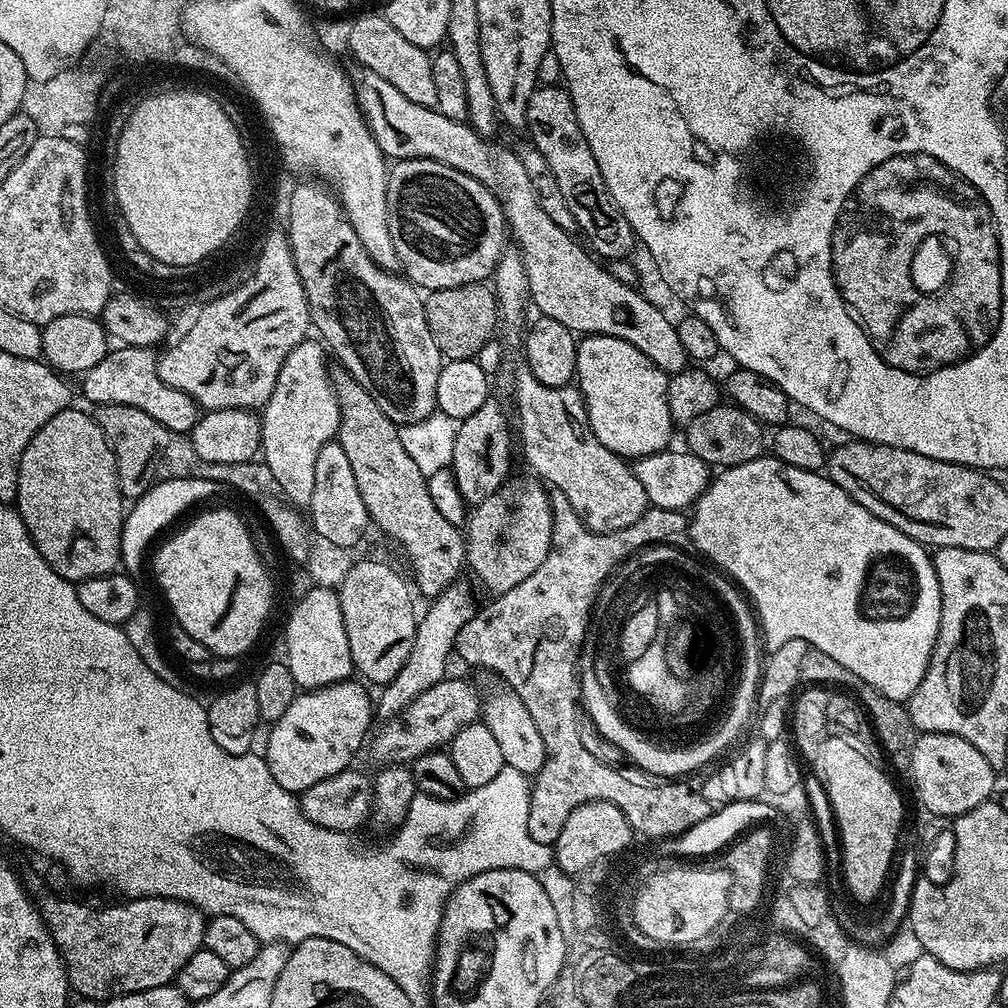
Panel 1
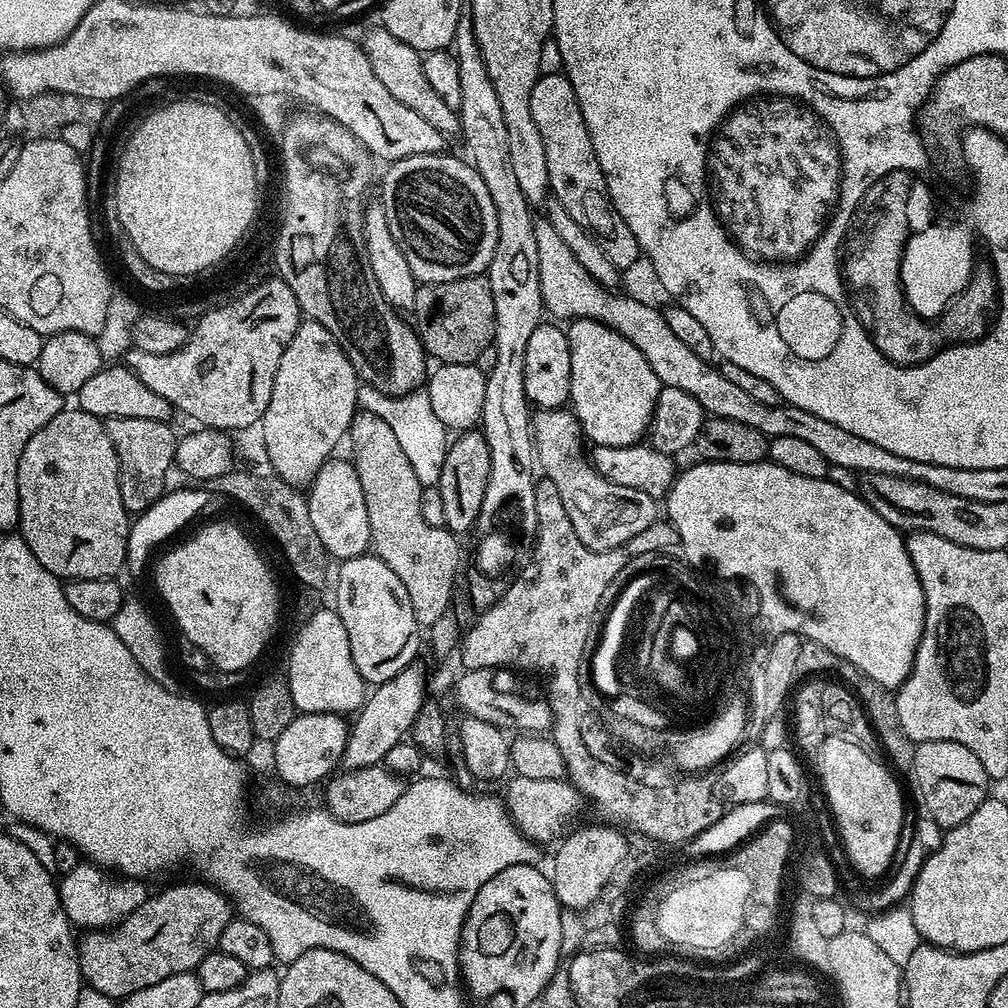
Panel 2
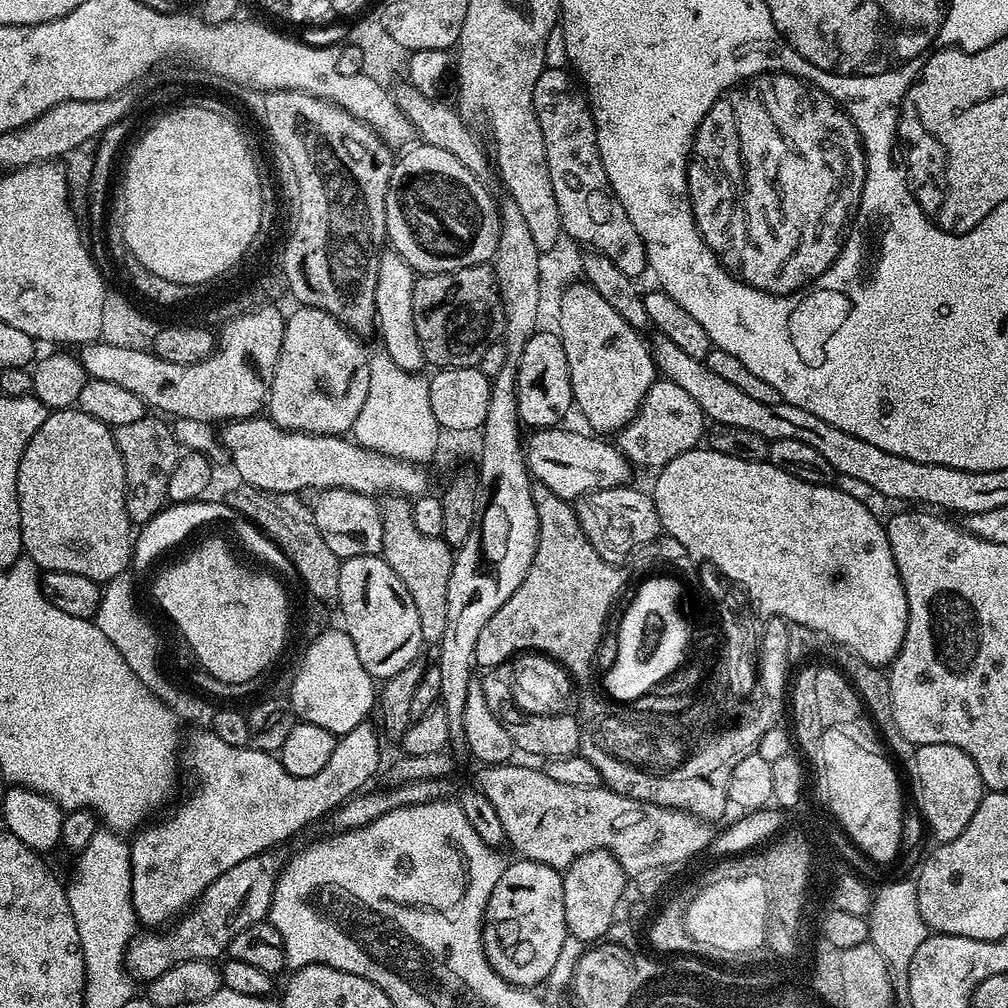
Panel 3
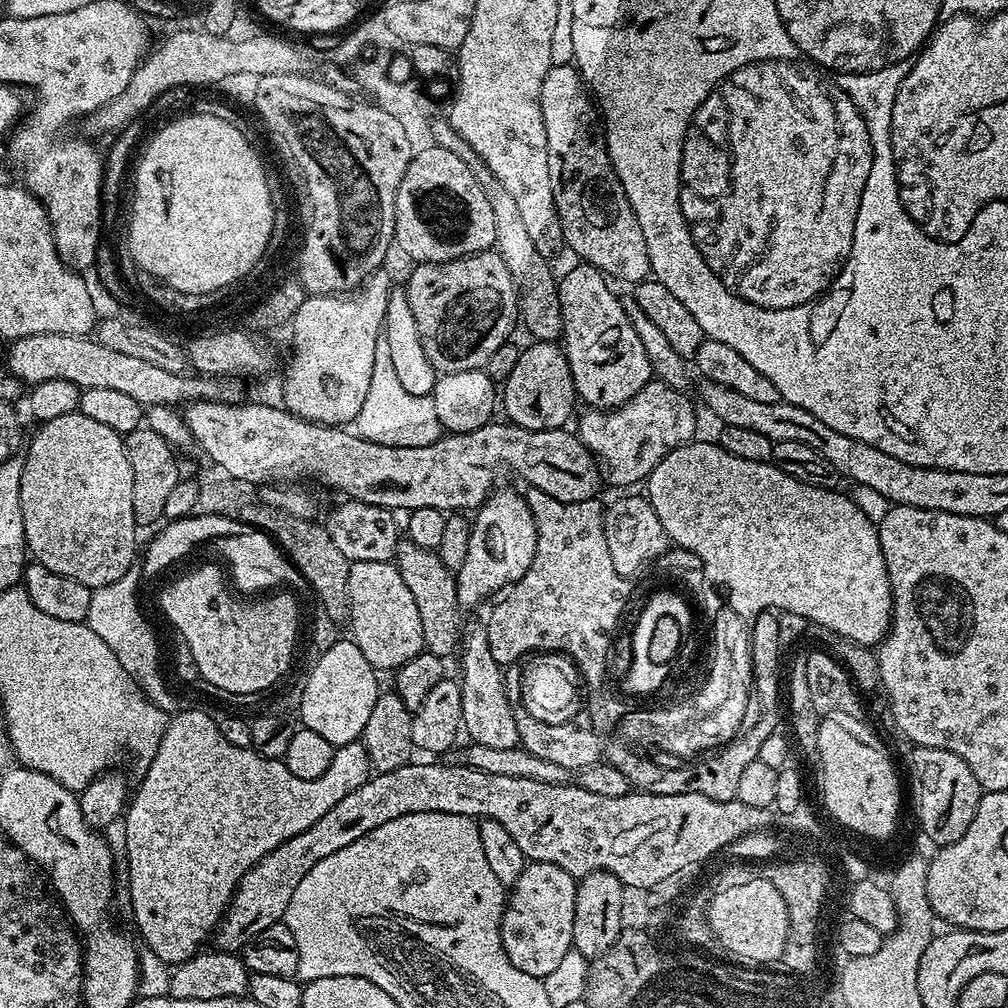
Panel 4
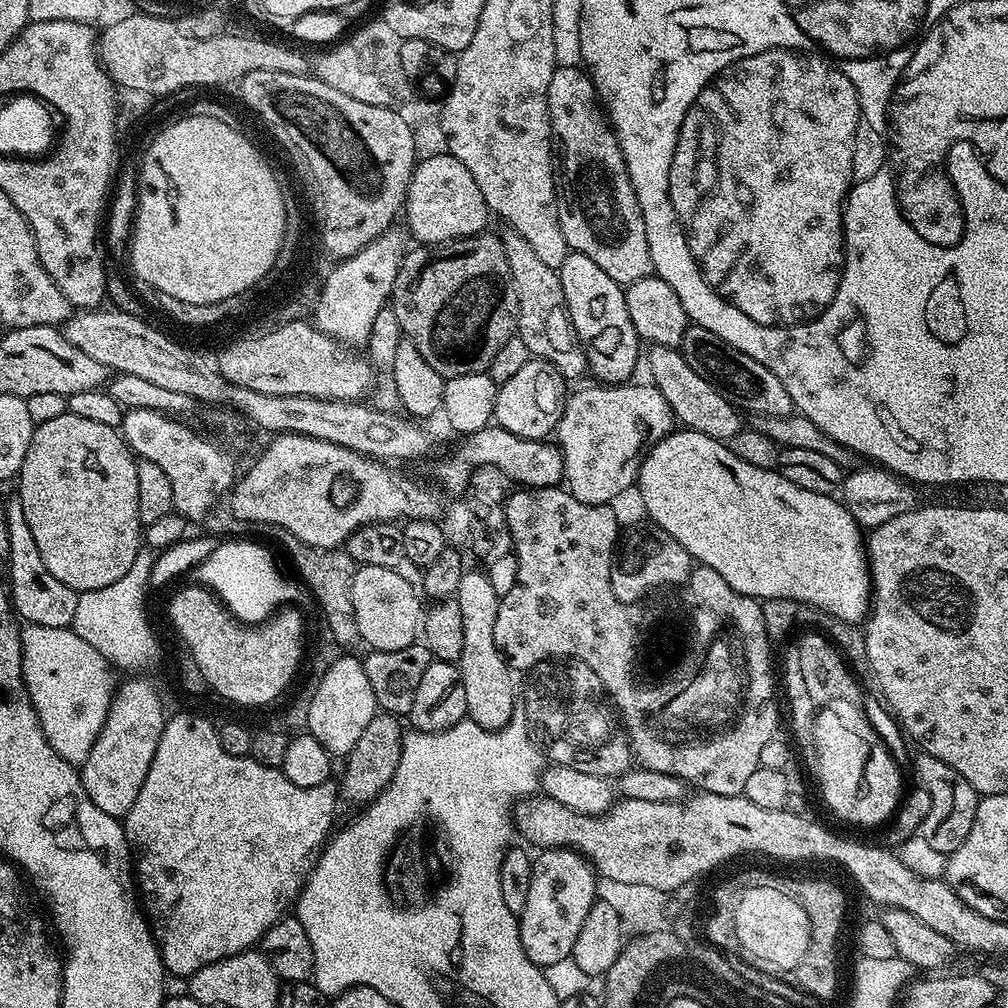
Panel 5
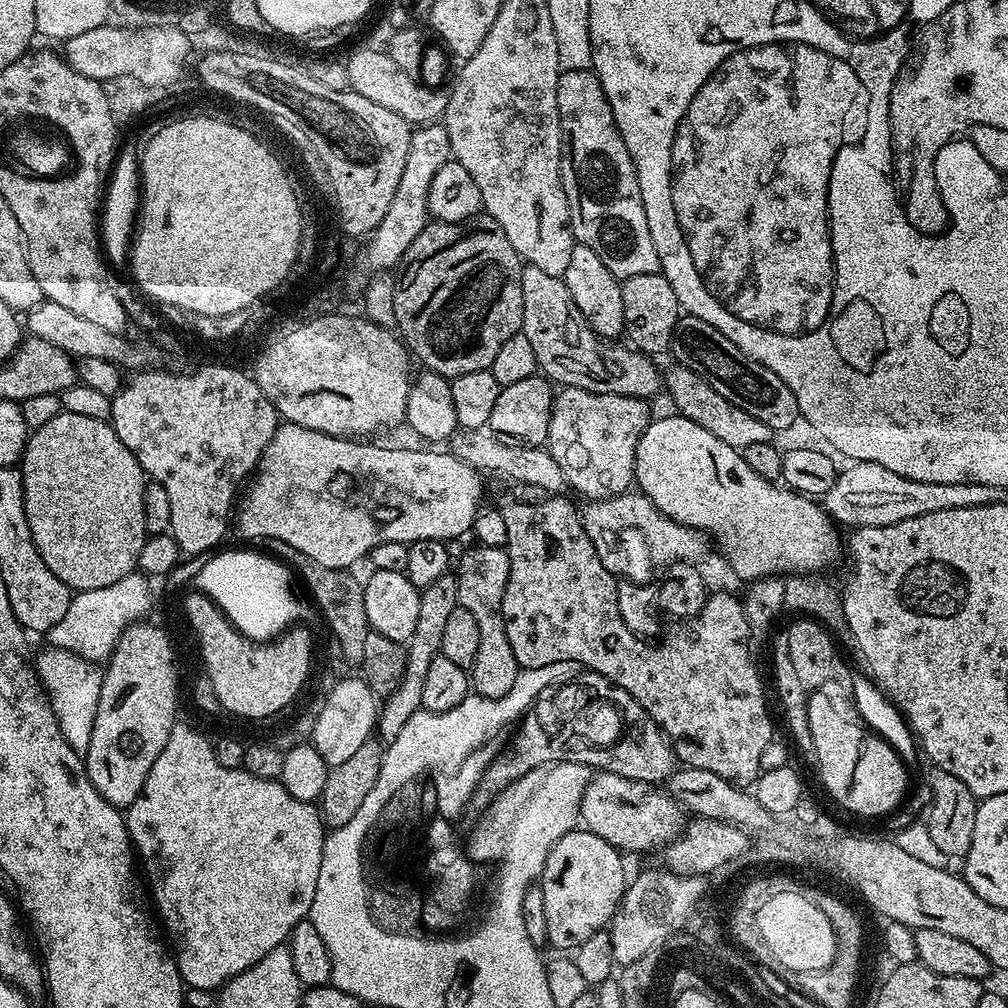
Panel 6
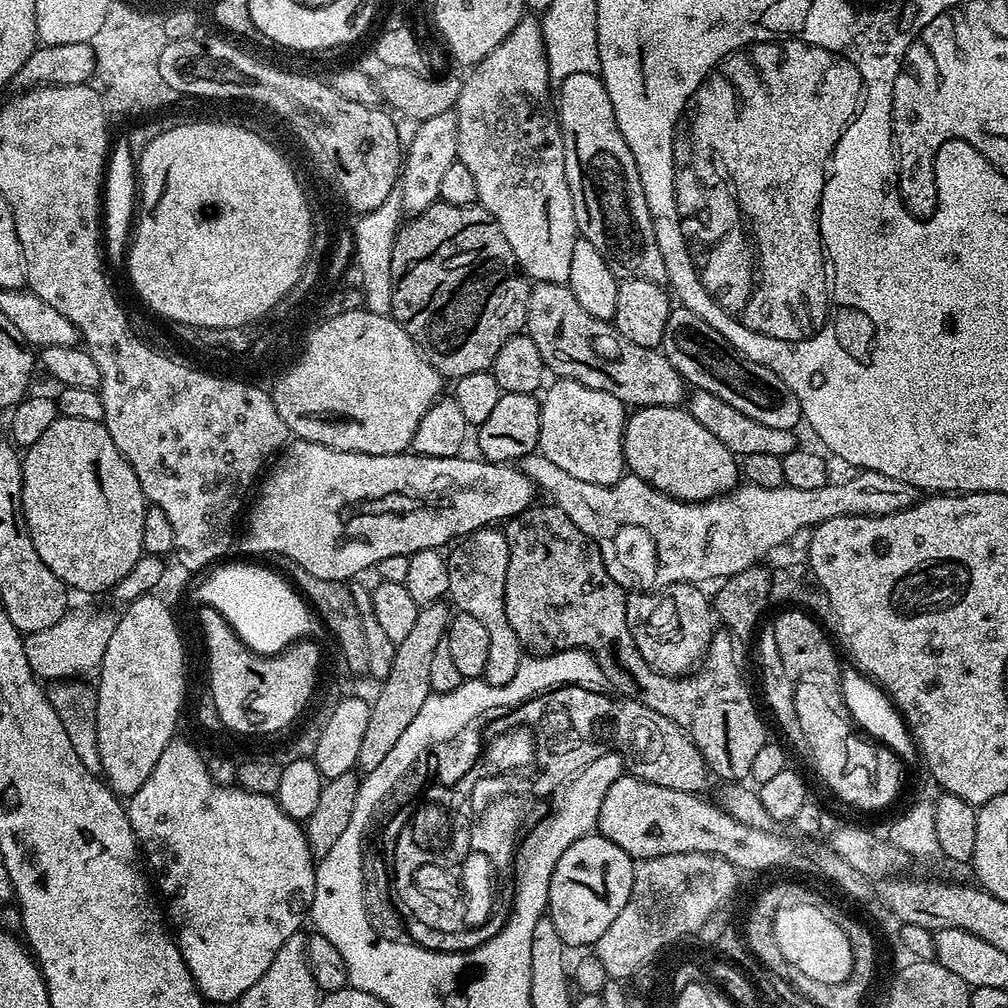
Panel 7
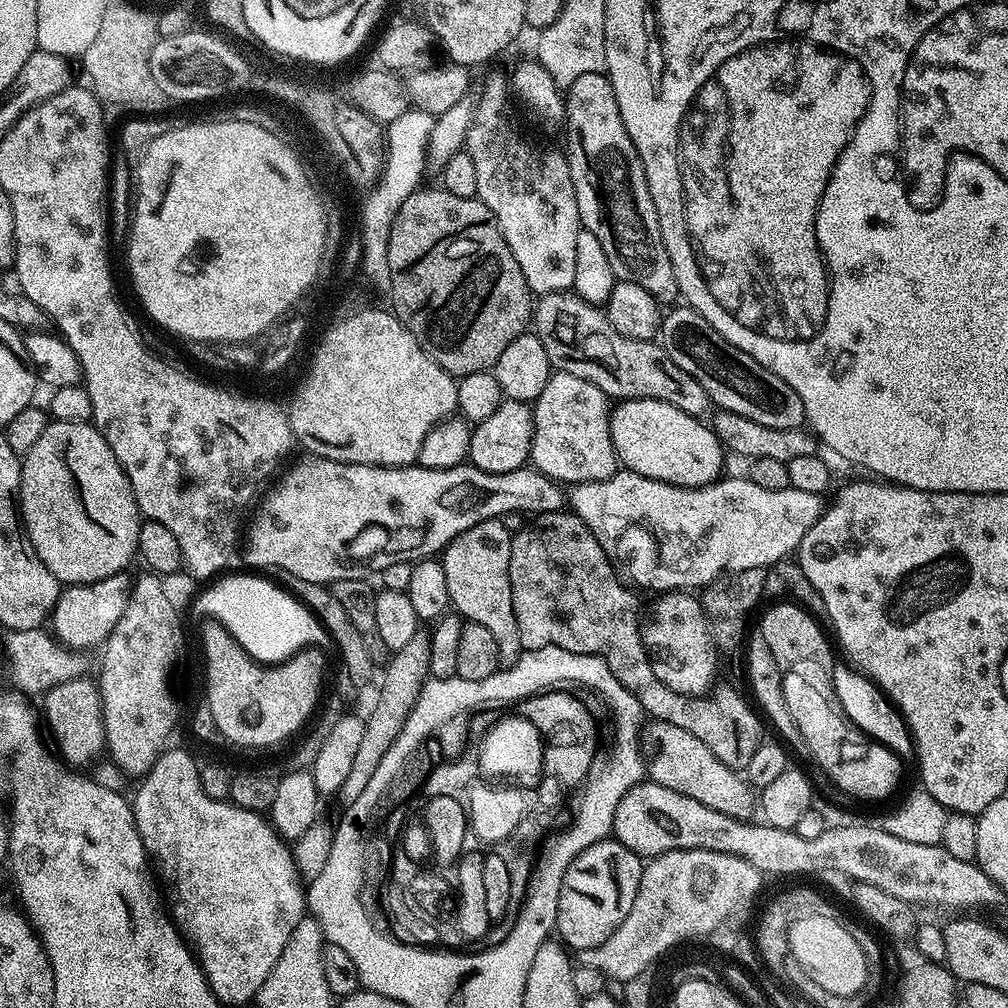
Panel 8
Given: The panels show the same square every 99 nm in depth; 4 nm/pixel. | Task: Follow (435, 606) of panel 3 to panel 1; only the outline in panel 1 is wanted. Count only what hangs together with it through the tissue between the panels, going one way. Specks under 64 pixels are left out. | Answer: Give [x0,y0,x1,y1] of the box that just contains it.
[328,366,465,598]

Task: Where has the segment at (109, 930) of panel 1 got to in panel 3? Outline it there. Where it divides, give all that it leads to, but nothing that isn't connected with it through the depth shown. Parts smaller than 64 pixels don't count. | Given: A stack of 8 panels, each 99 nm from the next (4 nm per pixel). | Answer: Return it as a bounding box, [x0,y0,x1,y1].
[124,850,282,982]

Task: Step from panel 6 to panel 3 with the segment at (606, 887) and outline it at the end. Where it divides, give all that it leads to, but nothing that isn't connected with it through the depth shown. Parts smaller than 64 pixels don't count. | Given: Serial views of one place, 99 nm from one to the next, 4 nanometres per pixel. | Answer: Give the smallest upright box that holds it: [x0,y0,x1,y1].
[484,858,569,989]

